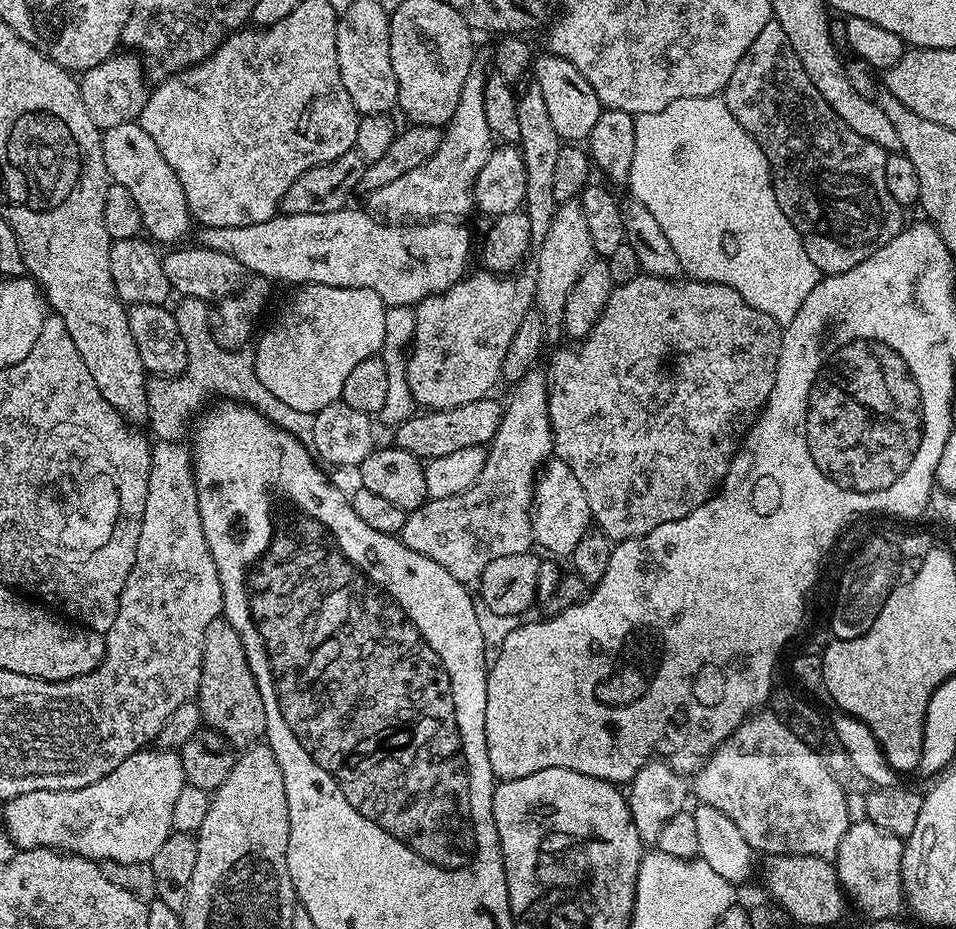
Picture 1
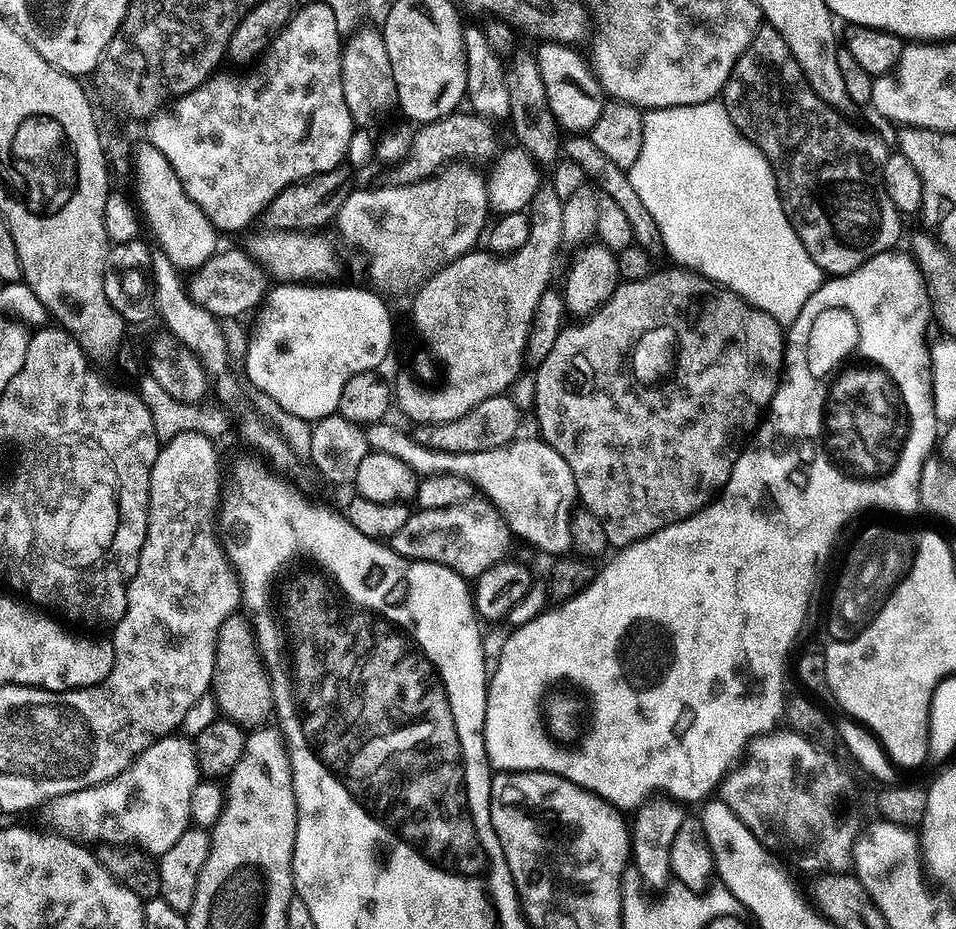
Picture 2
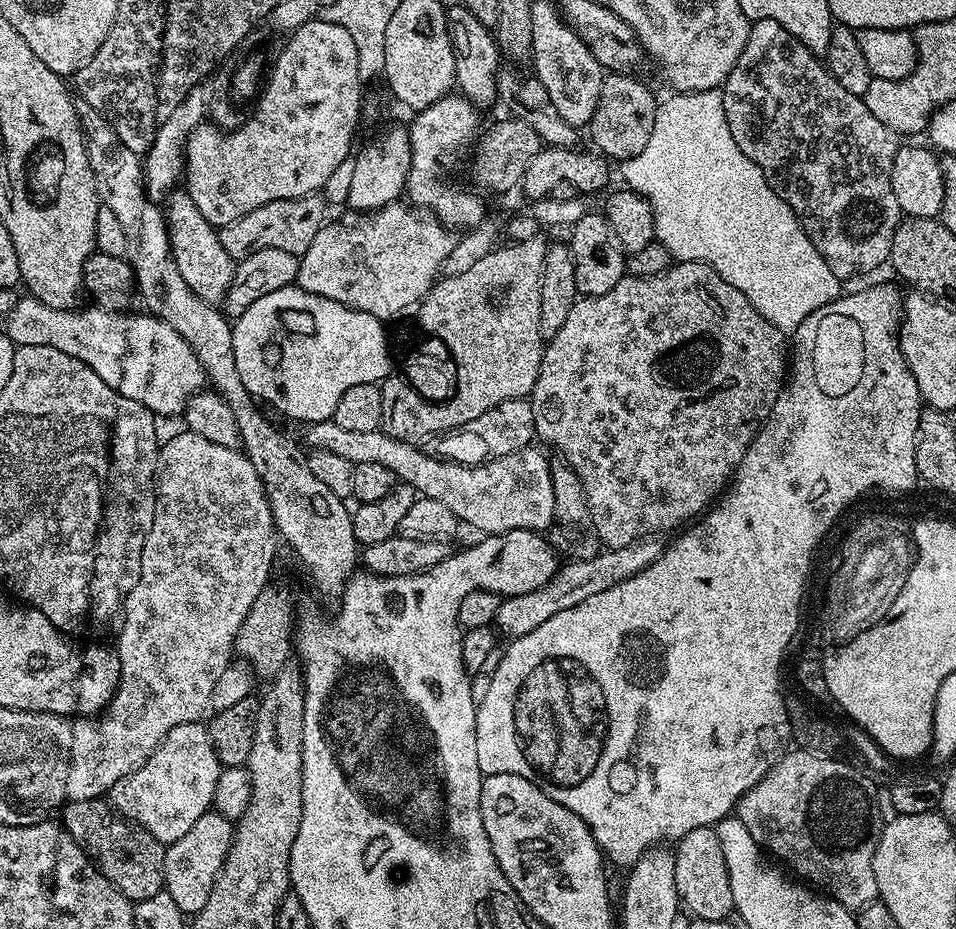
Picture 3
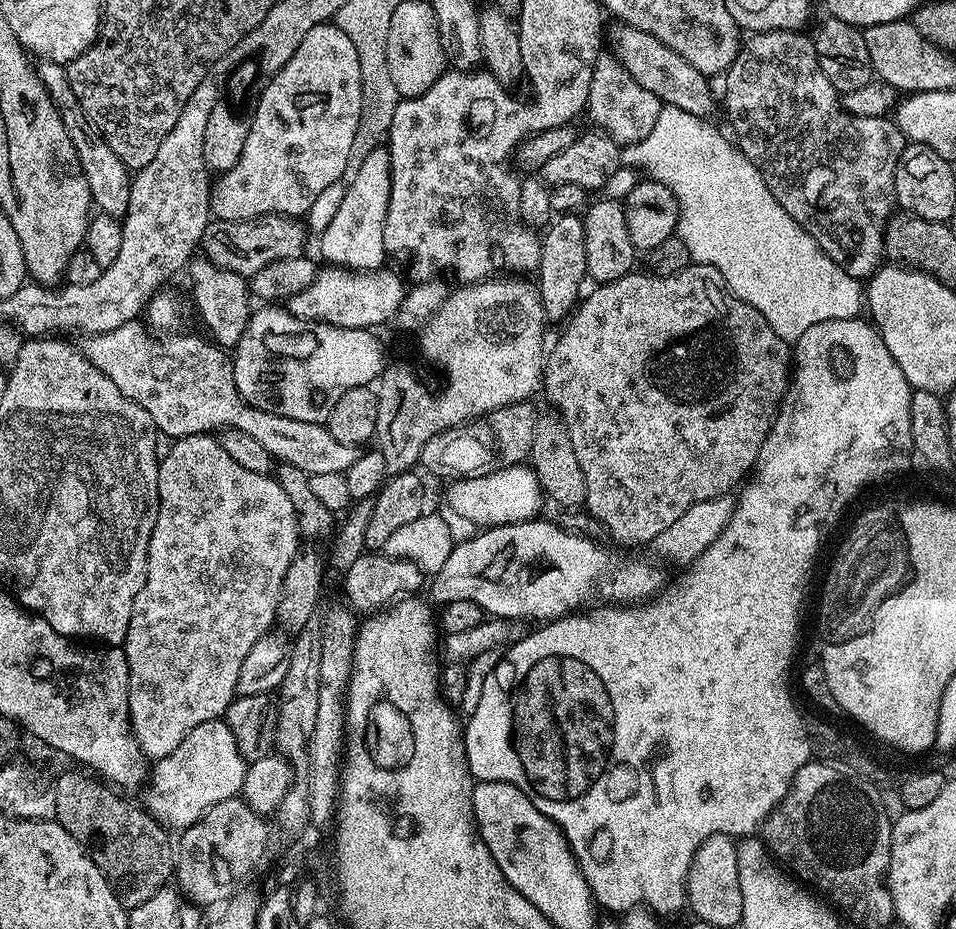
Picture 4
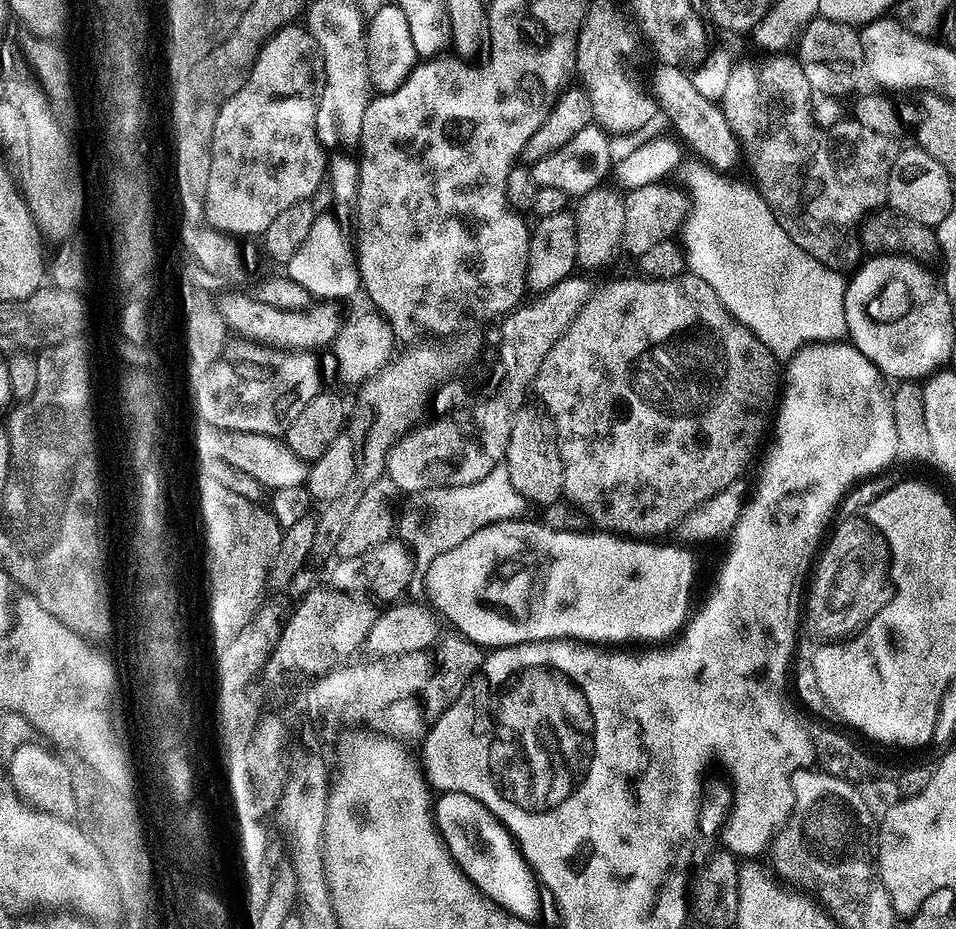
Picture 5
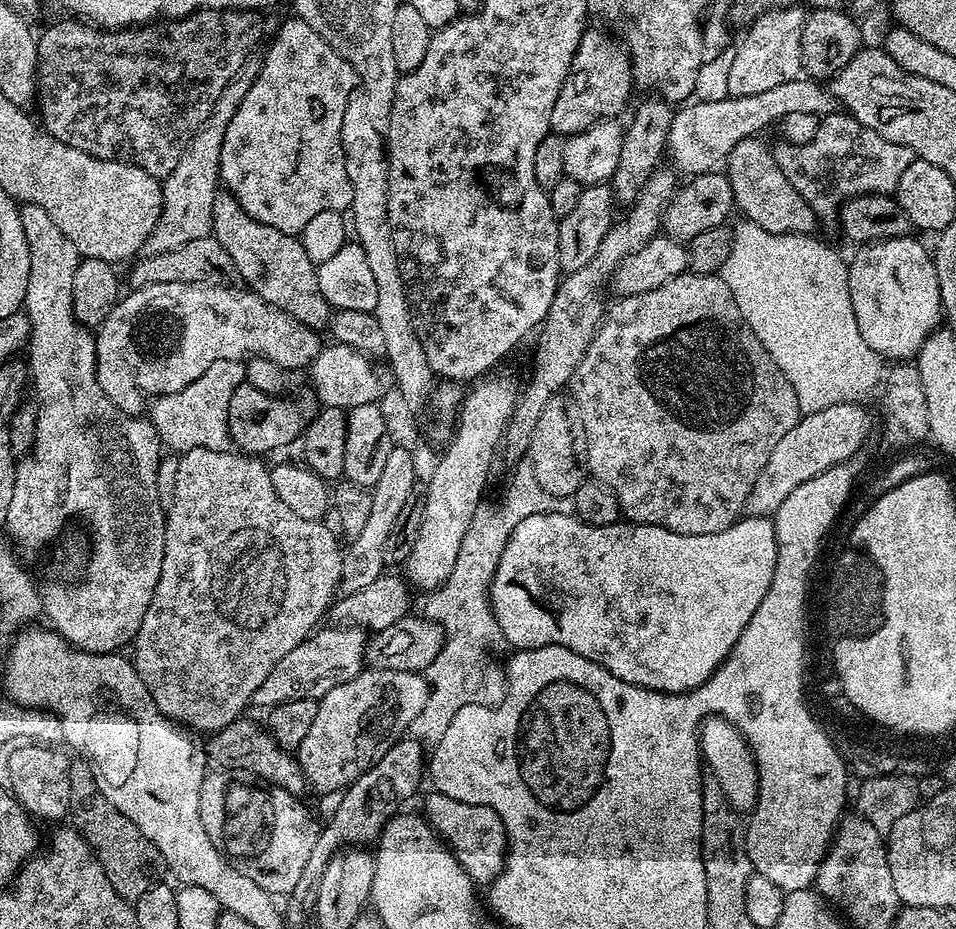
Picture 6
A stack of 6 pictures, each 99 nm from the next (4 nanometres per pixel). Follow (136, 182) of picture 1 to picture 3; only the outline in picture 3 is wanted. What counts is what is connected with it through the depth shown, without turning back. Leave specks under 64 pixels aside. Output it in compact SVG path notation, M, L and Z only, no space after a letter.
M176 190L167 197L166 219L168 222L168 241L172 247L172 257L186 281L186 286L202 298L202 302L223 305L228 288L235 278L237 261L232 259L220 241L217 225L202 218L202 210L197 200L190 198L186 190Z

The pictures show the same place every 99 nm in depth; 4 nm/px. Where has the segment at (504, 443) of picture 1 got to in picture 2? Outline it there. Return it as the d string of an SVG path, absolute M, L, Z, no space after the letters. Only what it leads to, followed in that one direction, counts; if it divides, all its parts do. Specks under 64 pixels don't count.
M476 498L449 508L413 511L398 529L398 534L392 536L390 547L407 560L434 562L453 568L462 577L477 578L505 555L503 552L508 540L510 533L504 522L493 515L481 499Z

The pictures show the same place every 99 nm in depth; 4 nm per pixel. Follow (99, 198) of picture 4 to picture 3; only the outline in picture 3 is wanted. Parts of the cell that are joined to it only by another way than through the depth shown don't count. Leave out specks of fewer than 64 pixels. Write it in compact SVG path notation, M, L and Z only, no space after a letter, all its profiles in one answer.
M82 99L76 100L76 113L80 119L80 129L84 135L84 145L86 154L90 158L90 170L94 170L94 186L96 193L100 196L101 205L110 208L115 217L119 219L119 224L123 227L123 233L126 234L126 246L128 247L126 259L132 265L132 270L136 274L136 286L138 296L144 299L144 304L151 315L156 316L161 324L170 326L170 330L178 330L178 334L185 336L198 336L198 342L202 340L200 336L208 336L208 340L216 340L216 336L224 336L224 327L230 323L229 317L217 305L202 302L190 286L186 286L186 281L182 278L178 266L172 257L172 247L168 241L168 222L165 213L157 204L157 201L148 197L148 191L144 185L144 165L142 163L141 153L130 150L118 138L118 134L112 128L94 106L90 106Z

